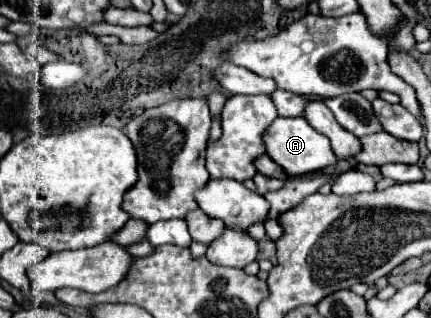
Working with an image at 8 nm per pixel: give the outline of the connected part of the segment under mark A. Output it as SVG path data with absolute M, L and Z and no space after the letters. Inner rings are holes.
M277 117L275 123L271 123L271 127L267 127L267 135L263 135L263 143L267 147L267 155L279 163L283 167L283 171L289 177L295 175L303 175L303 173L311 173L311 171L319 171L331 163L337 161L335 153L331 151L329 139L321 133L317 133L307 121L305 117Z

